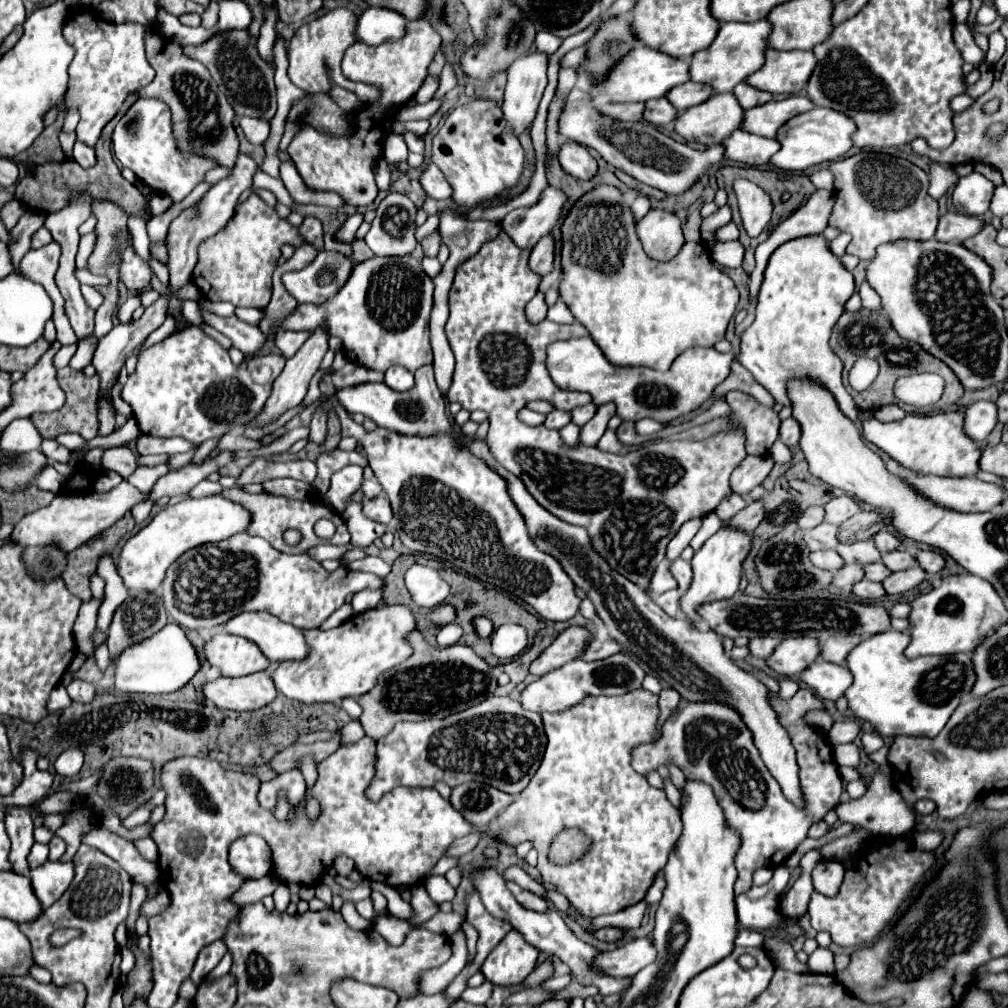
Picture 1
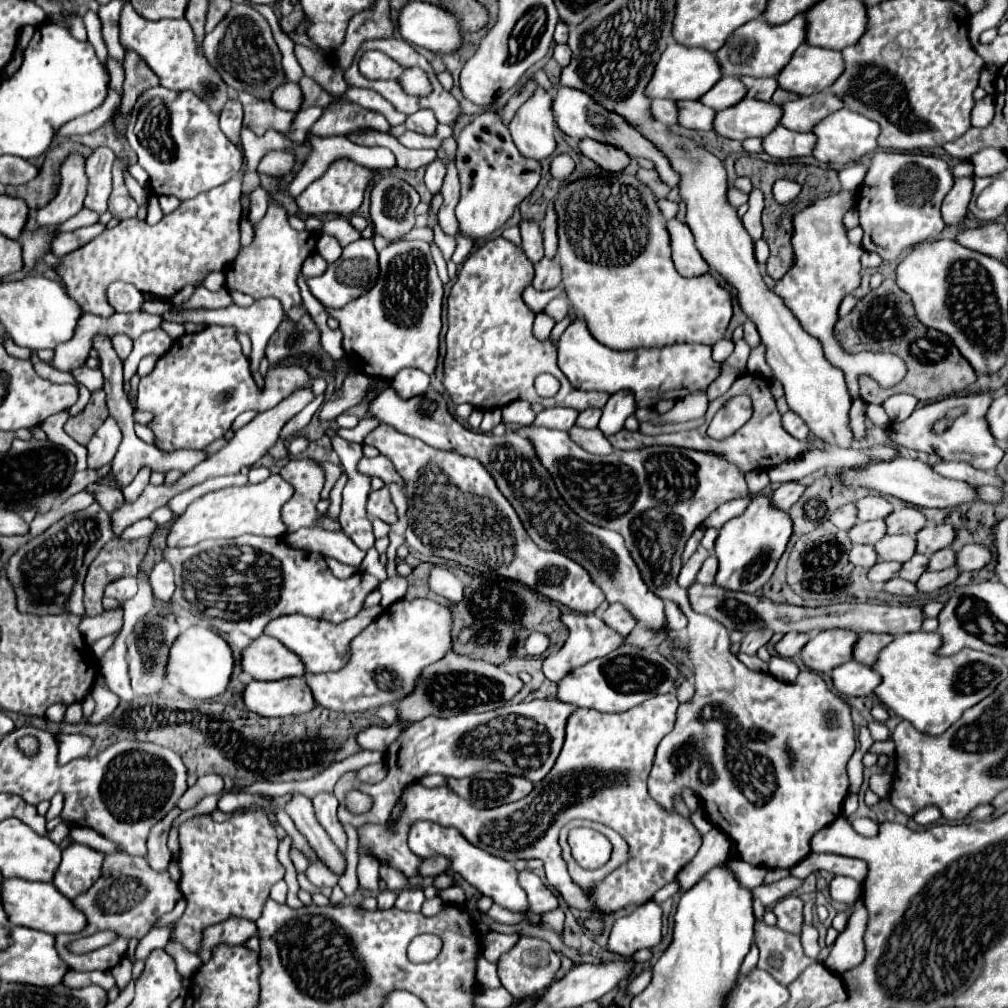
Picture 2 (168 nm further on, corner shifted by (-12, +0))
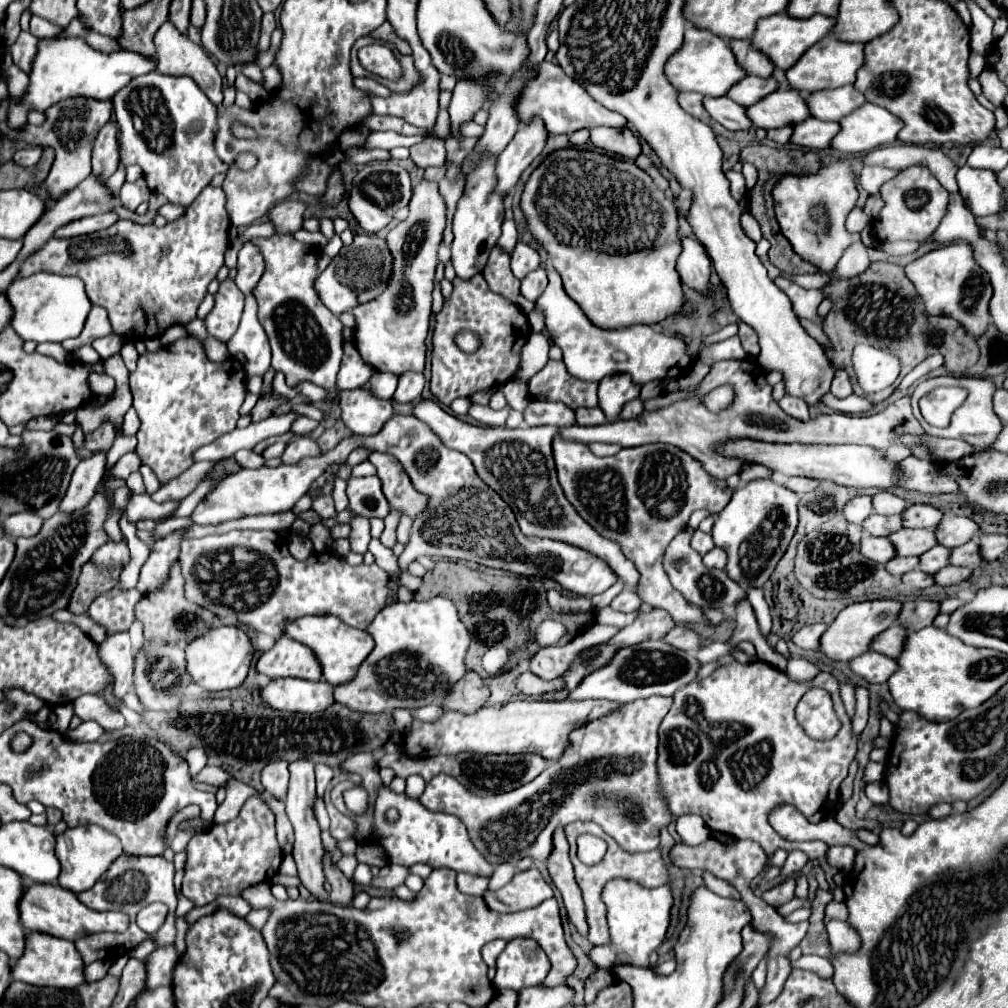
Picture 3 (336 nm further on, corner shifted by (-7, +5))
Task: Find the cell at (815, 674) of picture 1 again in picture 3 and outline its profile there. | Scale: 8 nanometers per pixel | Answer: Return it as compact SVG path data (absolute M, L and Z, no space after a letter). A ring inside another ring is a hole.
M877 652L861 654L859 658L853 658L847 664L849 664L851 672L861 676L869 684L883 684L897 670L897 662L893 658L887 658Z

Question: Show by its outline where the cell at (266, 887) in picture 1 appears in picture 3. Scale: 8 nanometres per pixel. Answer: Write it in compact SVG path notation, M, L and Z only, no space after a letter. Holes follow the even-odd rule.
M317 764L317 766L315 766L315 776L317 776L317 798L323 798L325 788L329 786L329 782L331 782L333 776L335 776L335 770L333 770L331 766Z

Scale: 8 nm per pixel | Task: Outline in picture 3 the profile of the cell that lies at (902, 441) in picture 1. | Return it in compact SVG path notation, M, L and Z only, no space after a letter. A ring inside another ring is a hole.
M939 376L939 378L931 378L931 380L921 382L921 384L915 388L915 392L913 392L913 396L911 396L913 408L917 410L919 398L923 398L927 392L931 392L933 388L939 388L939 386L943 386L943 384L949 384L949 386L961 386L961 388L965 388L965 390L969 392L969 396L967 396L967 400L963 402L963 406L961 406L959 410L953 412L951 424L949 424L947 428L936 428L927 423L921 424L923 430L927 434L931 434L931 436L961 438L961 440L965 440L967 444L975 446L973 452L985 452L985 450L989 450L989 448L995 444L995 438L999 436L999 432L1001 432L1001 428L1003 428L1001 422L999 422L999 418L993 414L993 404L991 404L991 398L993 398L993 392L995 392L995 384L993 384L989 378L955 378L955 376Z

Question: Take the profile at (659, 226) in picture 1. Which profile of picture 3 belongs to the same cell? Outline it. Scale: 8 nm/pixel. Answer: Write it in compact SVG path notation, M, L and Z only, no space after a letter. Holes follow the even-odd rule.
M687 236L681 238L681 248L683 250L677 260L677 272L683 284L687 284L697 292L705 292L711 276L711 260L705 248L697 240Z

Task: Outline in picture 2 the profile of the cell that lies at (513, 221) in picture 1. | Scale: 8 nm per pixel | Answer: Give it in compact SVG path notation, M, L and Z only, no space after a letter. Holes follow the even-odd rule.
M522 221L520 231L522 231L522 251L536 265L544 257L540 227L534 221Z

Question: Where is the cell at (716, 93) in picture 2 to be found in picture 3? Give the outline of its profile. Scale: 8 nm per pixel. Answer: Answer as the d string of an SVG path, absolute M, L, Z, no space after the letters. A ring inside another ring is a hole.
M747 76L743 80L739 80L725 96L731 98L733 102L739 102L743 106L751 106L757 100L761 100L763 96L767 96L769 92L773 92L777 88L773 78L757 78L757 76Z

